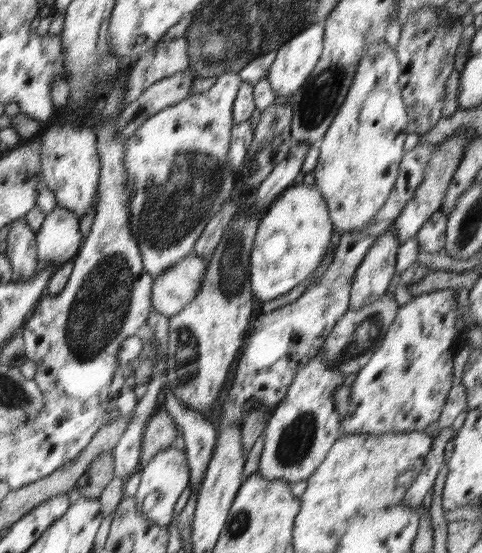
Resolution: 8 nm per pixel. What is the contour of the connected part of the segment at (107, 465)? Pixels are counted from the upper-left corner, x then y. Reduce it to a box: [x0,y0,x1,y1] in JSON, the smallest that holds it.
[75,453,114,499]

